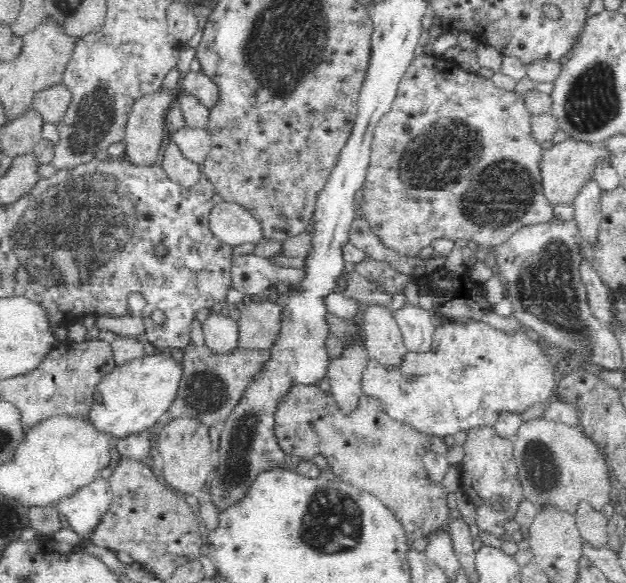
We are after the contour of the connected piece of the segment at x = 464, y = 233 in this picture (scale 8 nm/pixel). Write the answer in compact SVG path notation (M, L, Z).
M413 56L411 61L409 61L409 65L406 67L405 71L403 71L403 75L411 75L411 77L417 77L417 79L431 79L431 81L401 81L399 79L395 99L391 108L391 111L388 111L377 124L377 127L374 131L374 136L372 139L372 151L370 154L370 161L369 161L369 167L368 171L365 177L365 180L363 181L362 190L359 190L357 200L356 200L356 206L361 208L361 219L365 220L373 230L373 233L375 235L378 235L382 242L386 247L391 248L396 253L399 253L407 260L412 260L415 257L419 256L419 253L421 253L421 249L423 247L427 247L430 245L431 242L433 242L437 238L445 237L445 239L451 239L451 240L457 240L457 239L466 239L471 240L474 239L478 243L484 243L486 246L495 246L498 247L515 231L517 228L524 229L524 228L531 228L532 226L539 225L539 221L549 219L549 217L553 214L552 208L549 206L549 201L545 199L545 196L540 191L540 183L541 183L541 177L540 172L538 171L538 163L539 159L541 157L541 153L543 149L541 148L541 145L539 145L533 138L531 138L531 128L529 119L532 116L530 113L530 110L528 109L528 106L526 105L527 99L523 98L520 94L518 94L515 91L507 91L503 88L498 88L493 84L491 79L485 78L483 76L479 75L471 75L471 73L467 72L465 73L465 70L459 69L457 65L453 67L453 62L447 62L447 59L443 59L441 56L438 57L421 57L421 56Z

